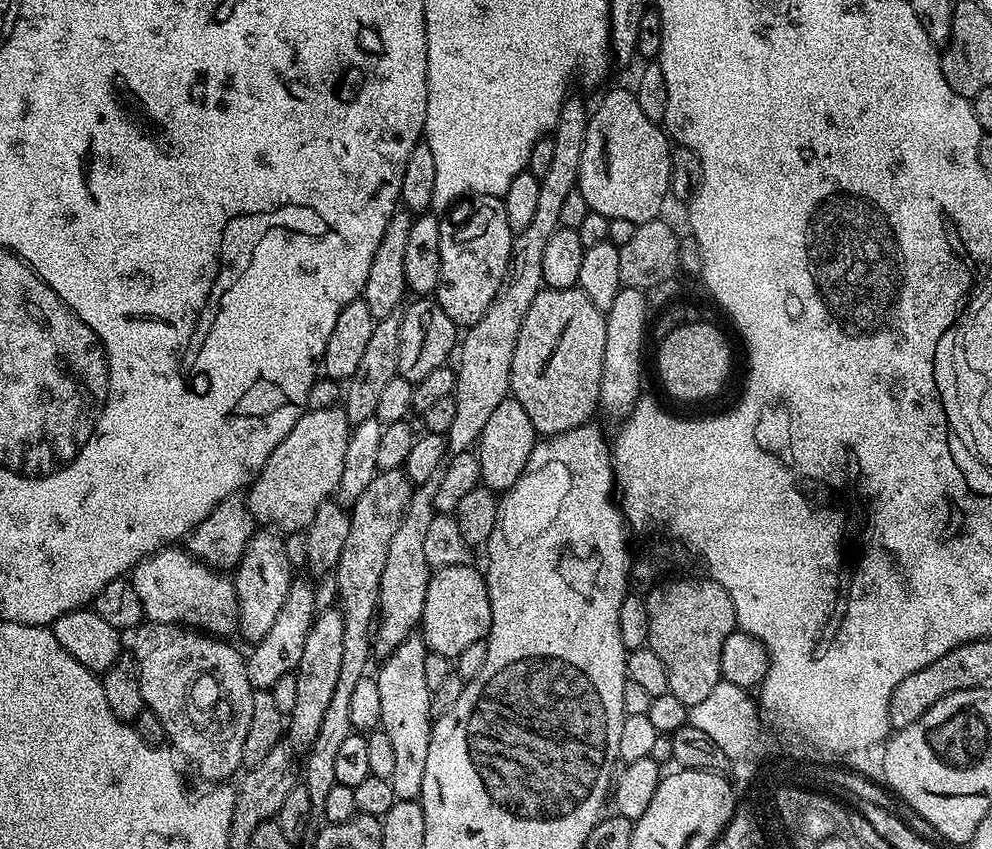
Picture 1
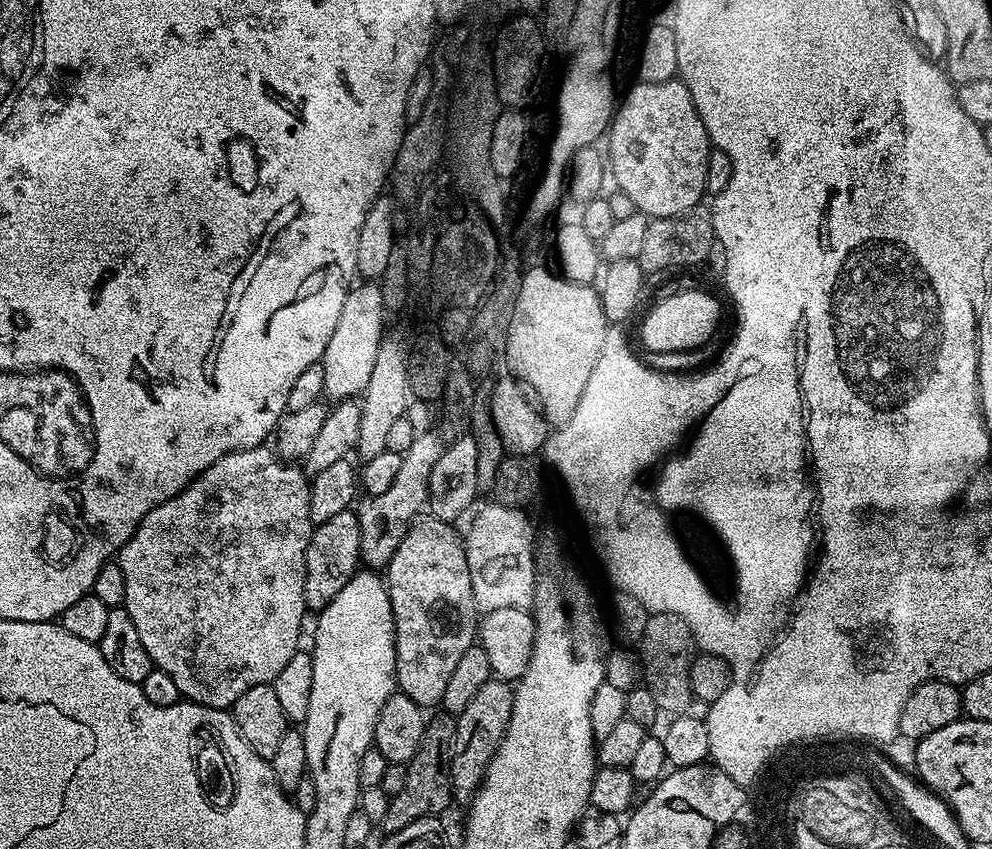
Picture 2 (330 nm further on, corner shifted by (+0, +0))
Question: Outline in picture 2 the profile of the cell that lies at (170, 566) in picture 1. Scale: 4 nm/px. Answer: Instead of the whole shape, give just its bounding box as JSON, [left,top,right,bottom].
[118,447,314,710]

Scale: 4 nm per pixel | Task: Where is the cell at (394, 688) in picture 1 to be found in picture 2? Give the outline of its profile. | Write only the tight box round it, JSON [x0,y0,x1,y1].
[386,518,478,705]

